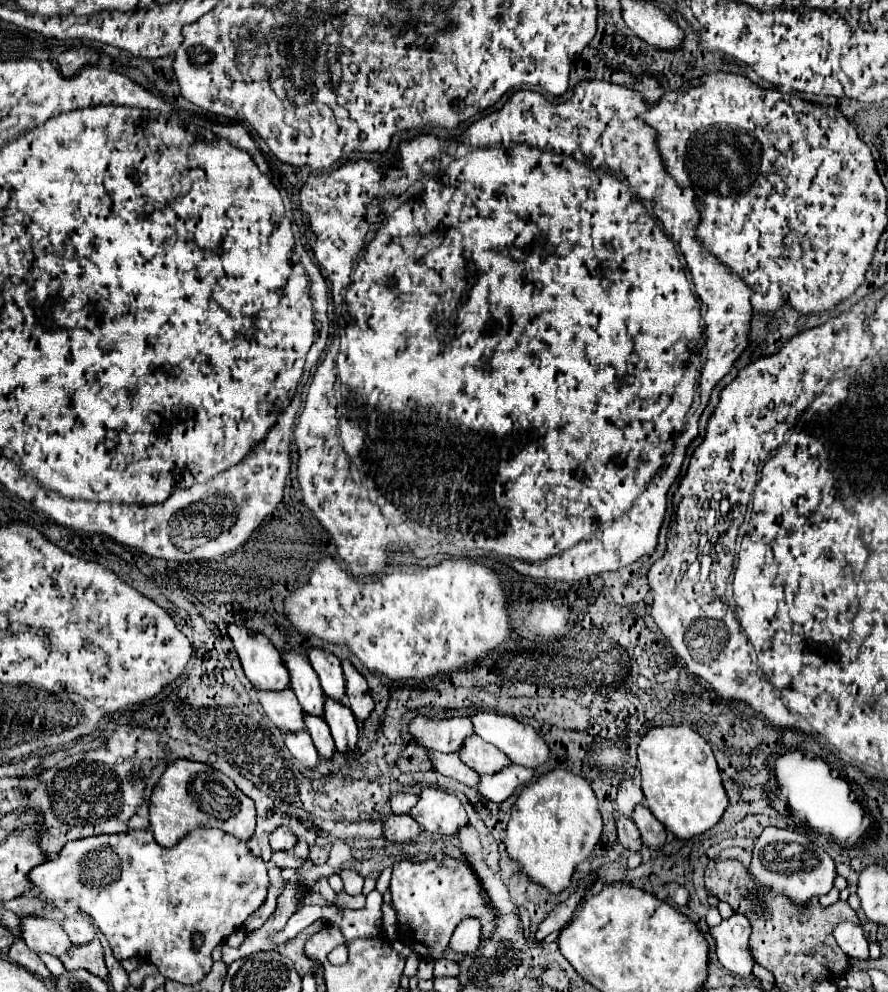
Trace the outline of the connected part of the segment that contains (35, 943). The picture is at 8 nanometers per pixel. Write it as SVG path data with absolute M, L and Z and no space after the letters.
M22 918L22 938L32 952L50 954L56 958L66 954L66 950L70 950L72 946L62 926L48 918Z

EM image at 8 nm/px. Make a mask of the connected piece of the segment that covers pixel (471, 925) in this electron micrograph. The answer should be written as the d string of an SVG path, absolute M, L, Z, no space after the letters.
M465 918L455 929L449 947L459 954L470 954L480 944L481 925L478 919Z

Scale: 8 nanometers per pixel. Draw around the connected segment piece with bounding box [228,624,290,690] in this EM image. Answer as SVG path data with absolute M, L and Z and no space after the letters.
M234 624L228 626L228 634L234 642L244 674L256 690L290 688L290 672L286 670L280 652L272 646L272 642L266 636Z

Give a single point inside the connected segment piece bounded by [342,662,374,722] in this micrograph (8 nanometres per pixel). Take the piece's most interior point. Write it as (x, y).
(358, 697)

